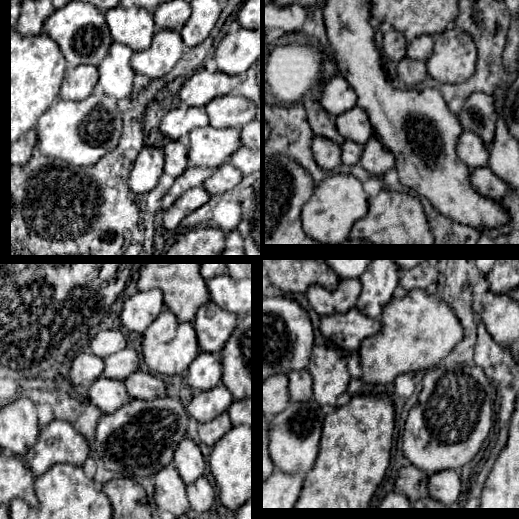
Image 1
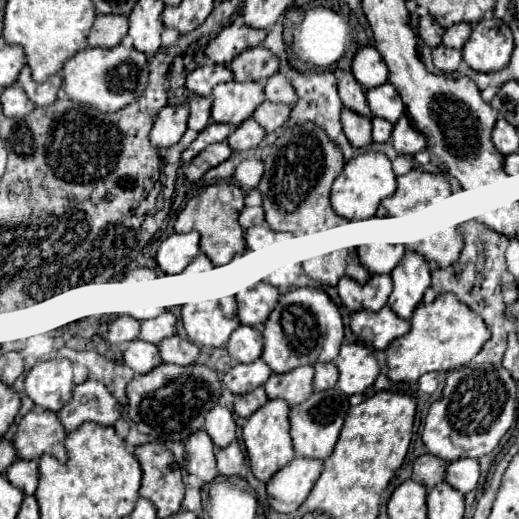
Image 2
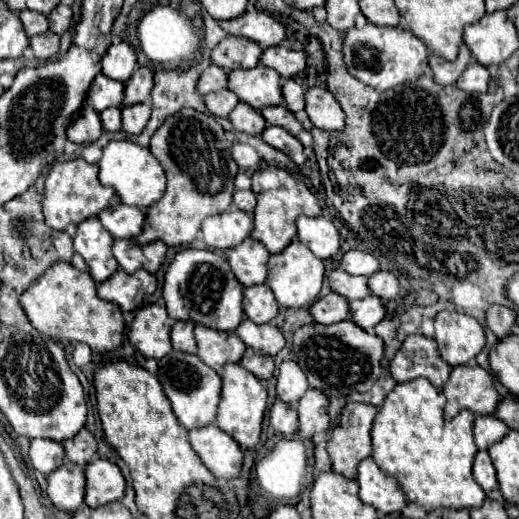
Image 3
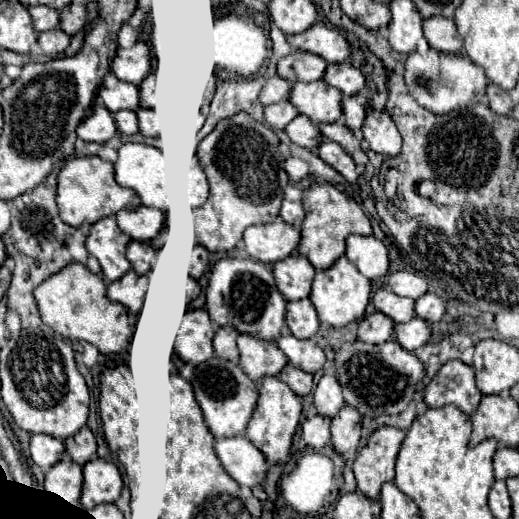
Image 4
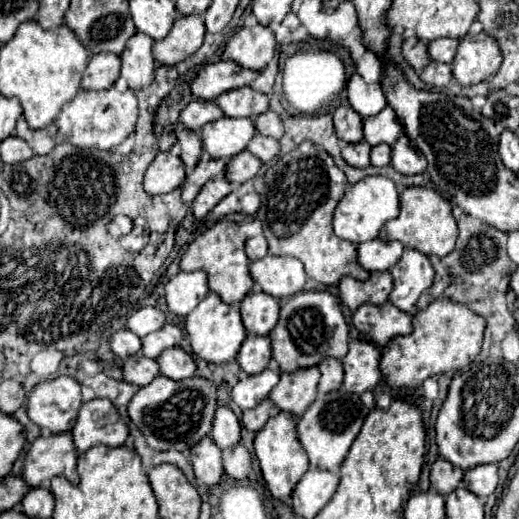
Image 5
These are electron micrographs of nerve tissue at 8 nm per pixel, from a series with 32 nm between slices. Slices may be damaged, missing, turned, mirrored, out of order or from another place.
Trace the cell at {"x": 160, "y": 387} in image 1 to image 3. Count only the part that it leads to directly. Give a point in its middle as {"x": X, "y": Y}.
{"x": 333, "y": 309}

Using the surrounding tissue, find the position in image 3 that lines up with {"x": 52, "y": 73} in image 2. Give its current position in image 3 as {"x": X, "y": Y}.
{"x": 436, "y": 52}

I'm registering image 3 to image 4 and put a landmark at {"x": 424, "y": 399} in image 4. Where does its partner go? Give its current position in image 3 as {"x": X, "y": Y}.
{"x": 392, "y": 374}

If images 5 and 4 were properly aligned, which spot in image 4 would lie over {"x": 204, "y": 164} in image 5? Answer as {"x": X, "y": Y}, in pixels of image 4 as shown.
{"x": 344, "y": 128}

